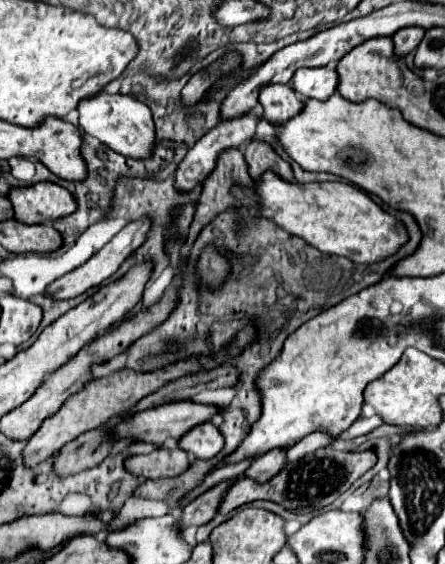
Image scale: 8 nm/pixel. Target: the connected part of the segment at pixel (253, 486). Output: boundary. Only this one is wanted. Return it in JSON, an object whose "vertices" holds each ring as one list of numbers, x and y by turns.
{"vertices":[[324,447,324,449,318,449,318,451,310,453,310,455,300,457,296,461,286,463,286,467,266,483,248,481,248,477,236,481,228,489,228,493,226,493,226,497,224,497,218,511,228,515,230,511,242,507,246,503,252,503,252,501,274,501,274,503,282,505,284,509,288,509,292,513,320,511,326,505,334,503,336,497,342,495,346,489,350,489,350,485,360,475,364,475,370,467,374,467,374,463,376,463,376,455,372,451,344,453,344,451,338,451,334,447]]}

